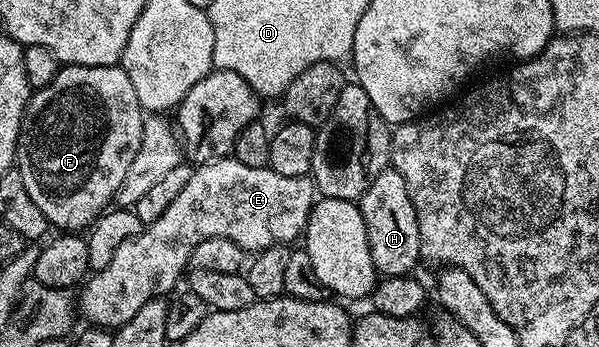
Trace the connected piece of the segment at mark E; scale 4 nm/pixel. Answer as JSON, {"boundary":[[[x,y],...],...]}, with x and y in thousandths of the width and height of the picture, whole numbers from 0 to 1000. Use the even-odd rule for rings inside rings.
{"boundary":[[[391,455],[352,458],[347,470],[336,470],[322,493],[317,524],[311,524],[304,559],[284,582],[270,628],[245,648],[230,686],[204,697],[177,778],[154,784],[145,798],[144,816],[132,833],[134,853],[130,841],[132,908],[135,899],[147,919],[145,931],[162,945],[202,945],[230,905],[230,893],[237,893],[237,882],[244,882],[244,870],[279,856],[289,839],[285,830],[299,813],[301,793],[302,807],[309,793],[307,769],[316,769],[321,723],[331,697],[344,697],[344,686],[384,686],[384,697],[414,732],[436,726],[457,703],[486,706],[509,677],[514,622],[529,573],[528,533],[514,507],[472,507],[449,481],[404,478],[404,467]]]}

